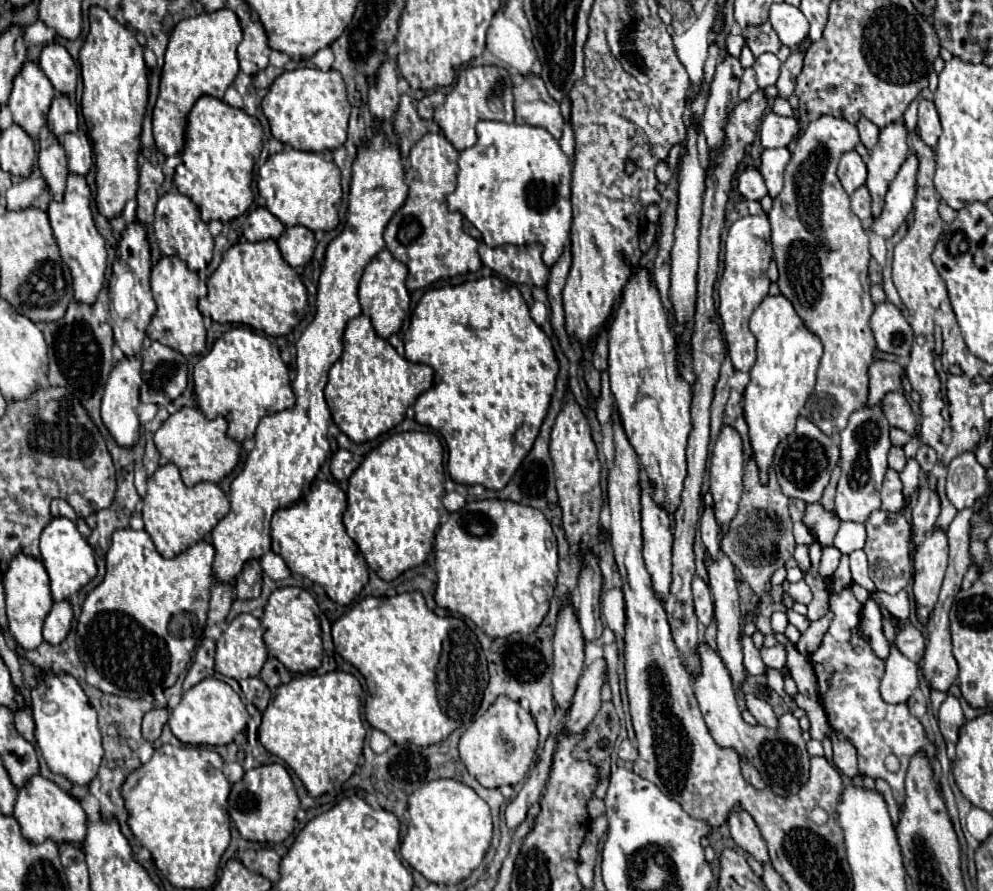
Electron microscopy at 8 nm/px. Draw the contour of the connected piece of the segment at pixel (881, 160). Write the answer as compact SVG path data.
M896 120L880 130L878 144L870 148L868 160L868 180L866 186L872 194L872 214L880 214L884 206L884 194L896 172L908 158L908 128L902 120Z

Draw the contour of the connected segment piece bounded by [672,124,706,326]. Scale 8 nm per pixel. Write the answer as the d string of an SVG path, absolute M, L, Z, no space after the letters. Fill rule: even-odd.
M694 124L688 126L688 136L680 160L680 188L678 188L678 224L676 224L676 242L672 248L672 302L680 310L680 326L692 318L696 302L696 270L698 270L698 234L700 234L700 206L704 196L704 170L698 162L696 150L696 132Z

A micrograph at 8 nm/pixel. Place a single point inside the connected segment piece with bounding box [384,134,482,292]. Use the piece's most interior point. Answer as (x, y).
(427, 238)

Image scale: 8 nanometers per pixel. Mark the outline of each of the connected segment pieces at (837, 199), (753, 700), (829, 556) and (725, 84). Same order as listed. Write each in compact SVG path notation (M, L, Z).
M820 116L818 120L810 122L804 136L796 144L796 150L792 152L792 160L784 172L784 188L768 214L772 226L774 258L780 272L780 294L792 302L804 326L816 334L824 346L816 388L804 406L804 416L830 438L836 438L844 430L852 412L864 408L868 400L868 366L876 360L876 340L872 338L872 330L868 330L868 318L874 310L868 280L868 234L864 232L860 218L852 214L850 198L836 176L836 166L842 154L854 150L858 142L860 138L856 126L842 118Z
M754 692L744 694L744 700L746 700L748 712L756 718L758 724L762 724L766 728L776 728L778 726L778 718L774 716L772 706L760 694L754 694Z
M822 546L822 560L820 560L820 576L830 578L840 562L842 552L836 546Z
M726 54L724 60L716 66L714 78L710 82L710 94L706 100L706 110L702 118L702 132L706 134L710 158L716 156L720 142L724 138L724 118L728 118L728 110L738 104L738 84L744 68L738 58Z

